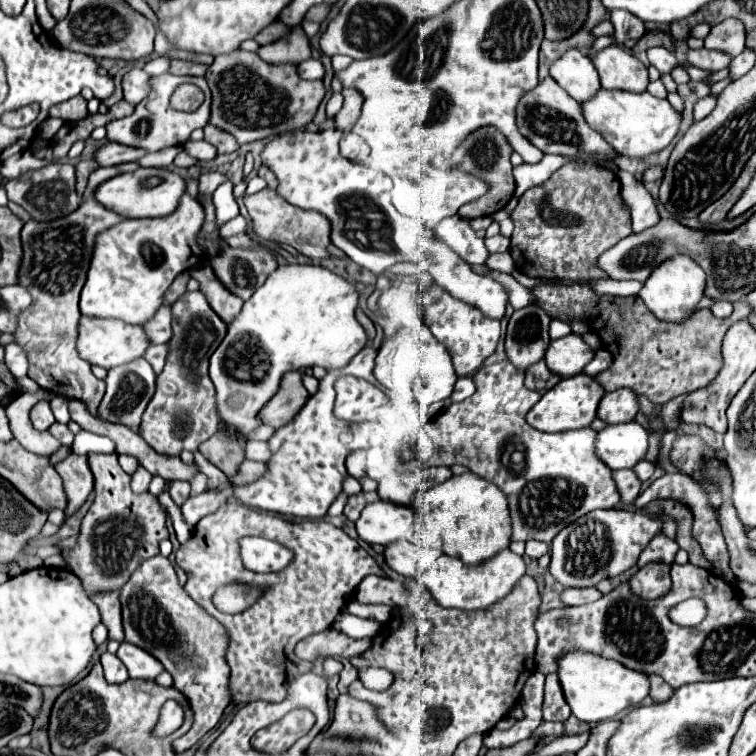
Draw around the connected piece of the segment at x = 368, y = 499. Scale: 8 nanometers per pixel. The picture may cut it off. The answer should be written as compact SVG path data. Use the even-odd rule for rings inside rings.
M360 492L356 496L350 496L348 498L348 504L344 508L344 516L350 520L350 522L356 522L364 510L364 506L372 504L372 502L378 502L380 496L376 492Z

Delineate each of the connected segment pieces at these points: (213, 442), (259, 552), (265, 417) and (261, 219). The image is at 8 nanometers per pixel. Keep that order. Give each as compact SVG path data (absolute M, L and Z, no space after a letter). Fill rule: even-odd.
M224 428L218 430L210 440L200 446L204 458L208 458L216 468L220 468L228 478L236 476L240 464L244 462L244 444L234 438Z
M242 538L238 542L242 564L252 572L278 572L292 562L290 548L266 538Z
M302 372L284 374L278 394L262 408L262 424L270 424L274 428L288 424L300 412L308 398L310 394L302 384Z
M264 188L252 196L244 196L244 204L248 208L248 214L252 218L254 234L262 236L266 240L274 240L276 244L290 244L300 254L308 258L328 258L328 246L330 242L330 220L324 214L318 214L316 210L302 210L298 206L292 206L280 194L272 188Z

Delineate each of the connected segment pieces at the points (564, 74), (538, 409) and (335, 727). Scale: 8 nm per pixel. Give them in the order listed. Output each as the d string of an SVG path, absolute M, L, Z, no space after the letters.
M578 50L566 52L550 66L550 76L578 102L586 102L598 94L600 78L592 60Z
M576 374L570 378L562 378L550 392L546 392L540 398L534 410L528 412L526 420L530 426L542 432L562 432L562 430L572 430L572 428L586 428L596 418L602 398L604 398L604 390L596 378L588 374Z
M340 694L334 708L334 720L330 726L332 734L356 736L356 738L376 738L382 740L382 730L376 718L374 706L370 702L362 702L358 698L350 698L350 694Z

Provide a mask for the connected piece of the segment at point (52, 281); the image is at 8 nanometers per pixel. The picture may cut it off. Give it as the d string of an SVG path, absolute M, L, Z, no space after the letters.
M88 198L76 212L58 222L28 220L22 228L24 258L20 266L20 284L32 292L34 302L26 312L20 314L20 328L14 336L16 342L28 350L28 376L48 392L82 400L92 414L96 414L96 408L102 400L104 380L98 380L92 374L90 364L82 360L76 350L78 322L82 316L78 302L90 268L96 236L100 230L108 230L122 220L126 220L126 216L120 216L104 208L94 198Z

